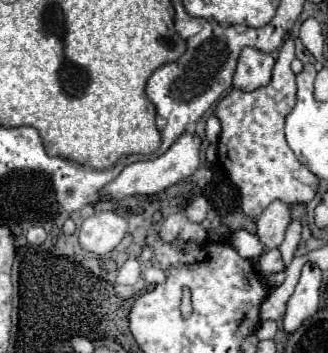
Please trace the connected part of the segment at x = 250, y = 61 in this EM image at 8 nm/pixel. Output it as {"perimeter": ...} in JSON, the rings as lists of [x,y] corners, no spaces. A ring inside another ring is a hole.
{"perimeter":[[[245,47],[241,51],[235,75],[233,75],[233,89],[253,91],[261,85],[269,85],[273,75],[275,59],[269,53]]]}

